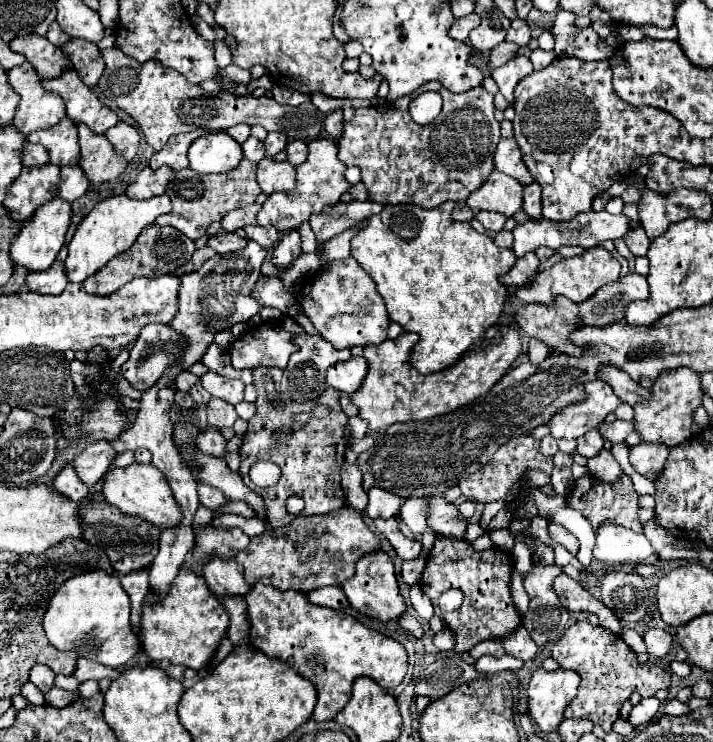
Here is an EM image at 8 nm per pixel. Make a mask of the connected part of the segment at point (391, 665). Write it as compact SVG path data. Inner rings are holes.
M253 584L245 600L251 622L251 644L267 656L287 662L303 678L315 684L315 720L335 718L335 714L345 706L345 702L349 702L351 684L355 678L369 676L381 688L391 690L399 686L407 672L407 652L399 642L359 624L343 610L315 606L309 604L307 596L301 592L281 592L265 584Z

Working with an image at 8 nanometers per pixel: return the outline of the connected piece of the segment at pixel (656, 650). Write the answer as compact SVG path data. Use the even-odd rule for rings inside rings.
M659 628L647 630L643 640L647 646L647 654L653 658L665 658L673 648L673 636L667 630L659 630Z

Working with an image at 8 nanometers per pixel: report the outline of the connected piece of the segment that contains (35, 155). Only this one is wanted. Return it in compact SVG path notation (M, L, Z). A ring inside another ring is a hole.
M27 144L27 150L23 152L23 166L35 168L35 166L47 166L49 164L49 152L41 148L41 144Z

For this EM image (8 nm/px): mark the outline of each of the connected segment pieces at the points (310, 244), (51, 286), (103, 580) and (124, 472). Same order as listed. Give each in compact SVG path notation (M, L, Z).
M304 222L300 226L299 233L301 237L302 253L308 254L315 252L317 249L317 239L315 238L309 222Z
M57 260L49 270L27 272L27 286L37 294L61 294L67 286L65 266Z
M103 570L83 572L65 580L49 600L43 616L43 630L55 648L77 650L103 666L119 668L139 652L139 638L131 630L129 612L129 596L117 576Z
M131 464L127 468L109 470L105 474L103 494L109 504L119 508L125 516L137 516L161 530L177 528L181 524L181 508L177 500L173 500L173 492L165 480L165 476L151 464Z

